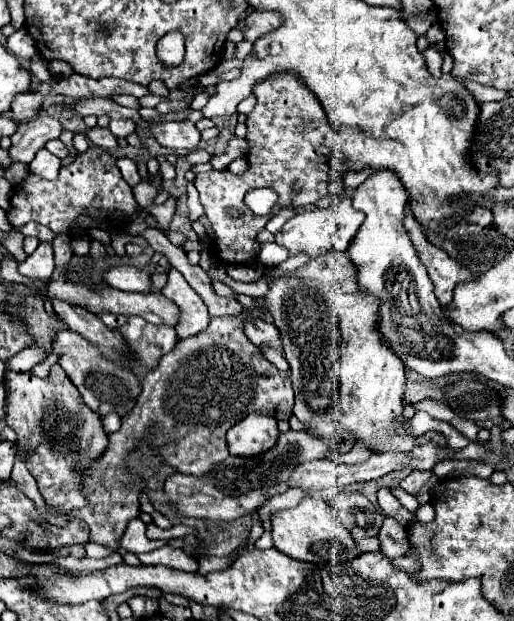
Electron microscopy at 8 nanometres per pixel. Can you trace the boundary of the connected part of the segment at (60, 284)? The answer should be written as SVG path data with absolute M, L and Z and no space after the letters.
M56 235L52 242L55 256L55 269L52 273L52 279L50 279L50 285L46 287L46 295L48 295L50 299L60 299L60 301L72 303L72 305L76 305L76 307L84 307L86 311L90 311L90 313L94 313L94 315L100 315L100 313L140 315L140 317L144 317L148 323L154 323L154 325L172 325L172 327L178 325L180 309L178 309L178 305L176 305L174 301L166 299L164 295L156 295L156 293L126 293L126 291L120 291L120 289L114 289L114 287L90 289L90 287L84 285L84 283L72 283L72 281L68 281L62 272L68 266L73 256L73 251L70 246L71 238L64 235L66 239L59 239L59 236L60 235Z

